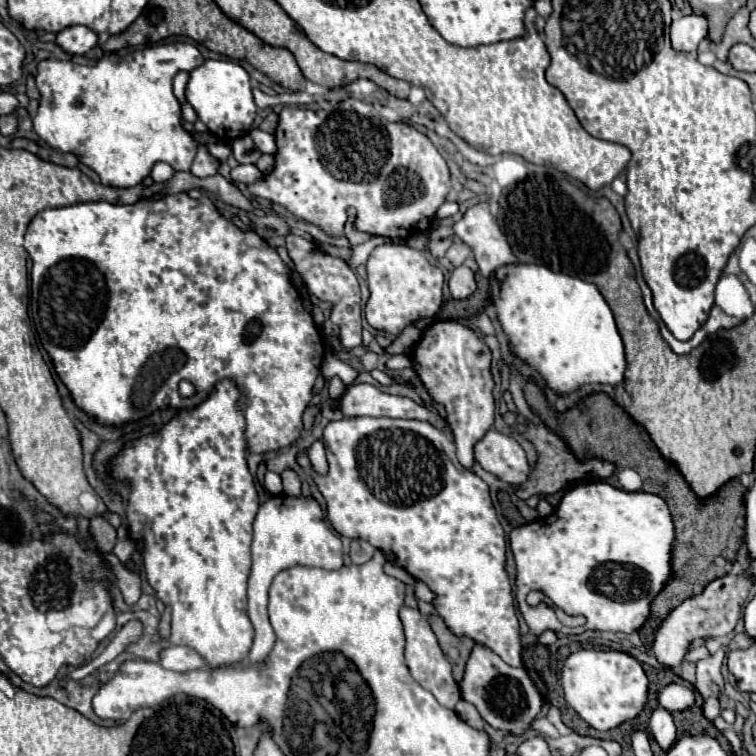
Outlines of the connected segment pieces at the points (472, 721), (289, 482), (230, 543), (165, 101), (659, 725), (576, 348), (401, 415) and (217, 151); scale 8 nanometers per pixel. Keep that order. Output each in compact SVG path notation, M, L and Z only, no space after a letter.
M458 701L456 707L454 707L454 711L458 713L458 717L460 717L462 721L466 721L468 725L472 725L474 729L484 729L484 719L480 717L480 713L476 711L476 707L474 707L472 703L468 703L468 701Z
M292 469L282 473L282 485L284 485L284 489L282 489L284 495L300 497L300 479L298 479L298 475Z
M224 379L200 407L180 413L158 435L132 441L130 449L114 459L114 475L128 479L132 485L126 513L130 539L144 557L148 583L162 603L172 609L170 643L192 647L210 667L244 661L254 641L246 611L246 583L252 567L250 545L258 493L246 465L244 405L238 399L236 383Z
M188 43L154 45L126 57L112 53L94 67L58 59L40 61L36 75L40 105L34 131L52 149L74 153L80 163L100 175L102 185L118 189L138 185L158 161L172 165L174 171L190 171L198 145L180 125L182 115L172 93L172 77L202 63L200 51Z
M650 721L650 729L654 739L662 749L670 749L676 741L676 727L674 721Z
M510 263L502 271L496 269L492 277L500 281L498 293L490 289L490 299L512 353L536 369L554 393L566 395L588 383L622 383L624 345L614 315L596 285L528 263Z
M356 383L348 387L340 401L340 411L344 413L344 417L372 415L392 419L420 419L440 429L440 415L436 411L418 405L408 397L378 391L378 387L370 383Z
M209 143L207 144L207 147L209 153L214 156L216 161L220 161L220 163L224 163L231 154L231 148L222 144Z

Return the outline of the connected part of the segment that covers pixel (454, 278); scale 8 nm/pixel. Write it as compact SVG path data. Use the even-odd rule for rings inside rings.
M466 265L456 267L456 269L450 273L448 289L450 289L450 295L452 295L454 299L466 299L466 297L470 297L470 295L474 293L474 289L476 289L474 273L472 273Z

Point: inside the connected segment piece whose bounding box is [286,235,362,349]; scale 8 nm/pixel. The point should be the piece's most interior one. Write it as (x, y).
(329, 278)

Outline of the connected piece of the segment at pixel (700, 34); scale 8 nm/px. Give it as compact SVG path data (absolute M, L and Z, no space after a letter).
M702 15L682 17L678 21L672 21L672 27L670 27L670 39L676 51L694 53L698 49L698 43L706 35L708 35L708 23Z

